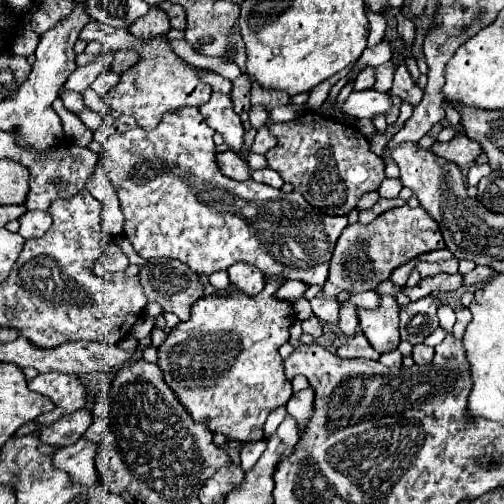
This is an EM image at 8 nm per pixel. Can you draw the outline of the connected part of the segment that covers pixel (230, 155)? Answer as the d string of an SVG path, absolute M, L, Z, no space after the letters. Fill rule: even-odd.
M227 150L227 152L217 154L217 166L231 180L243 182L243 180L251 178L251 168L247 166L247 162L237 152Z

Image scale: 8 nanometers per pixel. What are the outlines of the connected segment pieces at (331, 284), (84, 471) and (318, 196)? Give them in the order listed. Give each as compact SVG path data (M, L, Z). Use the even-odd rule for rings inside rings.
M405 204L401 208L387 210L381 216L377 216L375 222L367 226L357 222L343 230L343 234L337 240L337 246L331 258L329 278L321 294L325 298L335 298L343 290L349 290L351 294L357 294L369 288L373 290L379 282L389 280L389 274L397 266L417 258L419 254L439 250L439 248L445 248L439 226L421 206L409 208Z
M79 438L75 444L59 448L53 454L53 466L67 472L79 484L95 484L99 480L95 468L97 444L87 438Z
M305 110L305 112L299 114L299 118L291 120L291 122L275 122L275 124L271 124L269 132L275 134L275 138L277 138L277 146L271 152L265 154L269 168L279 172L285 182L293 184L295 192L303 194L305 200L311 206L315 206L317 210L325 210L325 214L347 216L355 208L357 200L365 192L371 192L371 190L379 188L379 184L385 178L383 160L369 150L369 140L353 126L341 124L337 120L327 120L327 118L319 116L317 112Z

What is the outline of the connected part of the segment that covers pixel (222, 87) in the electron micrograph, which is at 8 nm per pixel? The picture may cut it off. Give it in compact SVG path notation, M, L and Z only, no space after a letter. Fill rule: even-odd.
M207 70L199 72L199 76L203 76L203 80L207 80L207 84L211 84L213 90L223 92L223 94L229 94L231 92L231 82L227 78L223 78L223 76L215 74L215 72L207 72Z

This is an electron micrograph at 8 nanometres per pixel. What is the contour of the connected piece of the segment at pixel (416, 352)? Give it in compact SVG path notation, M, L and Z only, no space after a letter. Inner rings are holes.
M417 344L413 348L413 360L415 360L415 364L429 364L433 360L433 348L429 348L425 344Z

